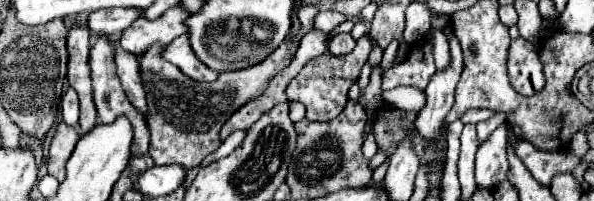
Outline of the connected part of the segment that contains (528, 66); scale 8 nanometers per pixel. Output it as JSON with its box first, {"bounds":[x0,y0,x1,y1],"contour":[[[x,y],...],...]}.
{"bounds":[507,36,545,96],"contour":[[[521,36],[509,44],[507,74],[512,87],[524,96],[532,96],[545,86],[543,66],[535,54],[535,46]]]}

